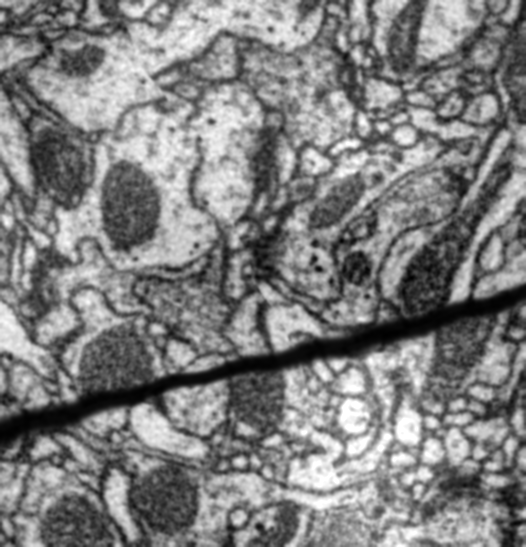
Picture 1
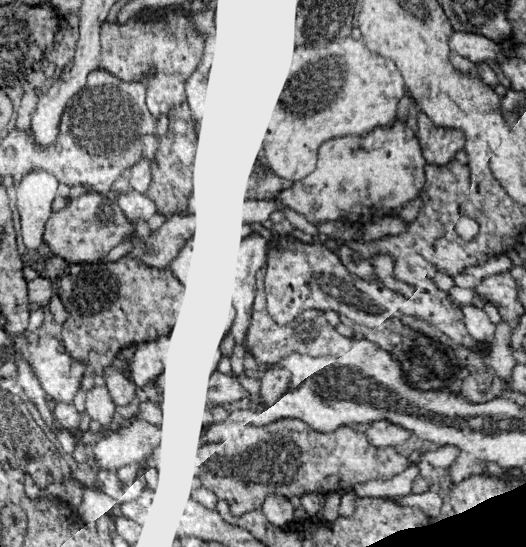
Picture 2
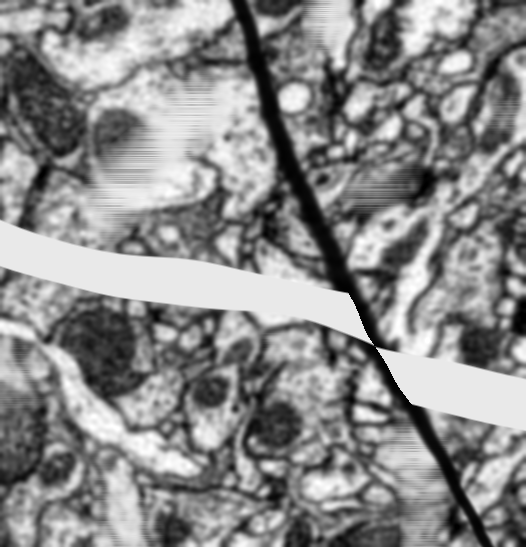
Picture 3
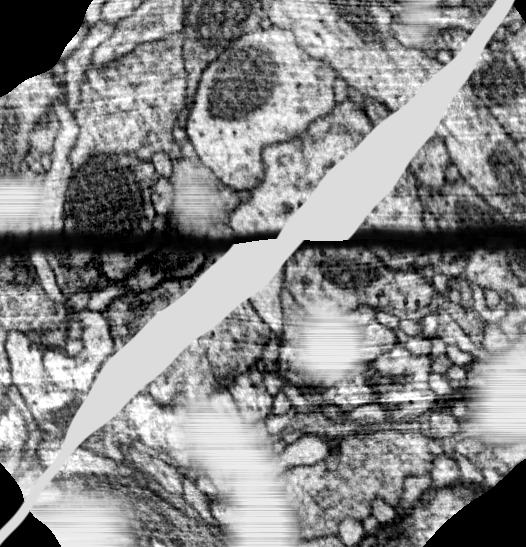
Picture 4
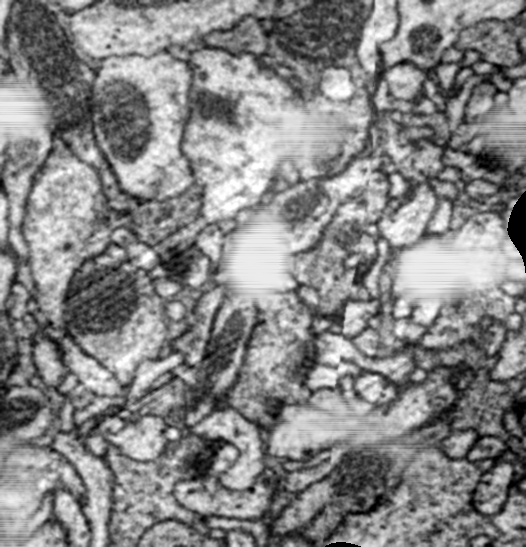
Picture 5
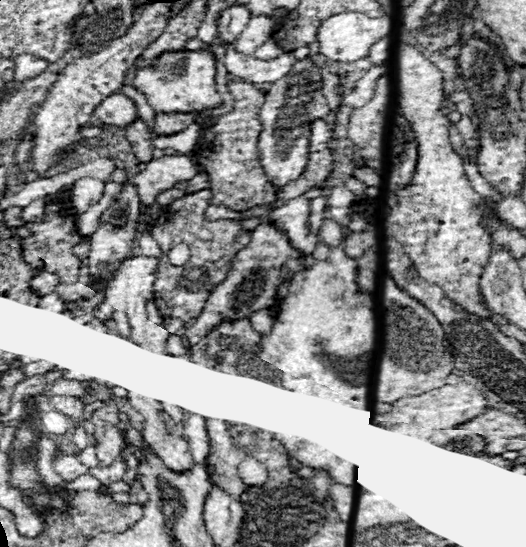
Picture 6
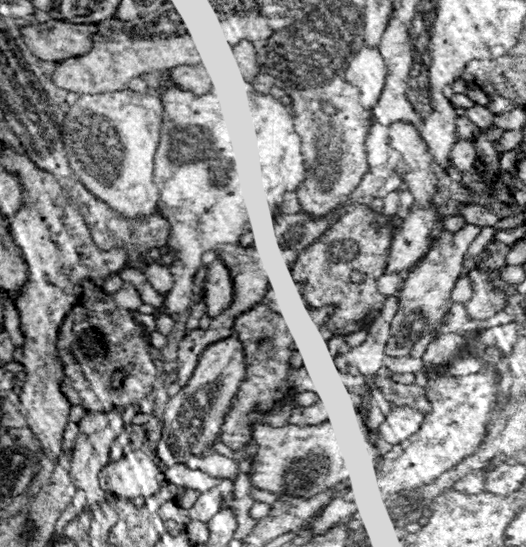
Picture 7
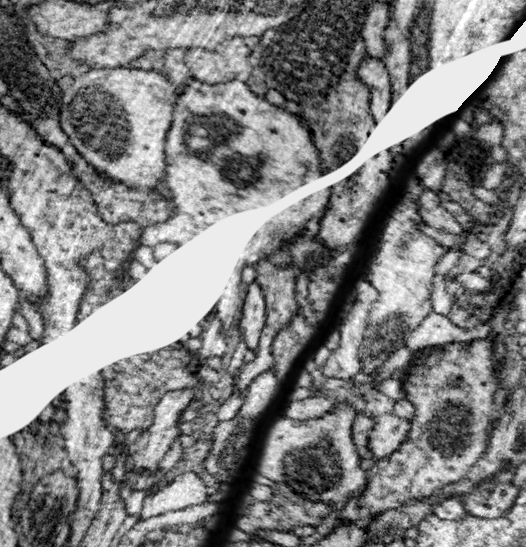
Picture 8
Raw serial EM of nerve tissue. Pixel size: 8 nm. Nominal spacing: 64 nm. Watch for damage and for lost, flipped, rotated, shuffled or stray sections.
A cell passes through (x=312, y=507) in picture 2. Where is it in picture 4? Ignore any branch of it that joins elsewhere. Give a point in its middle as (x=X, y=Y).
(x=385, y=515)

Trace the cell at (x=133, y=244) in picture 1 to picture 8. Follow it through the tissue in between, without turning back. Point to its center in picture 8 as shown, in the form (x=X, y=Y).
(x=117, y=119)

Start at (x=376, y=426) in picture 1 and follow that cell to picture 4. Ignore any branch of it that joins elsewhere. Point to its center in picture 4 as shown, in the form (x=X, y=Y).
(x=167, y=476)

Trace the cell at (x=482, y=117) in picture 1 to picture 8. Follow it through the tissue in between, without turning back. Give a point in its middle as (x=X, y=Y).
(x=431, y=170)

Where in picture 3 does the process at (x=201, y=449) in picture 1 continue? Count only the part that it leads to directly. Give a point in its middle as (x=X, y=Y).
(x=149, y=449)

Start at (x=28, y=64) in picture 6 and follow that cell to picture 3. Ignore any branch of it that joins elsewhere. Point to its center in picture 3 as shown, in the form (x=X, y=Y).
(x=487, y=491)

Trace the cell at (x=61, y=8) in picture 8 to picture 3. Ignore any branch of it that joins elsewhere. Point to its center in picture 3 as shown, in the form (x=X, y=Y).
(x=24, y=20)

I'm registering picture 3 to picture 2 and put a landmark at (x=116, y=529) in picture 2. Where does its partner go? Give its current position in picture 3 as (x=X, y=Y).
(x=491, y=530)

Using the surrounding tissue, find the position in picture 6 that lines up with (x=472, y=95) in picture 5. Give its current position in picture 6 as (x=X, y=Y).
(x=113, y=457)

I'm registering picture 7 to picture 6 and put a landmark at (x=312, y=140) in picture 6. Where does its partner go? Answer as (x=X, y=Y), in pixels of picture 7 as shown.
(x=191, y=373)

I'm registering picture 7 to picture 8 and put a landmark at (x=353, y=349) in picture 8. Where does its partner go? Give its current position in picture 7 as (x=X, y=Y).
(x=374, y=347)

